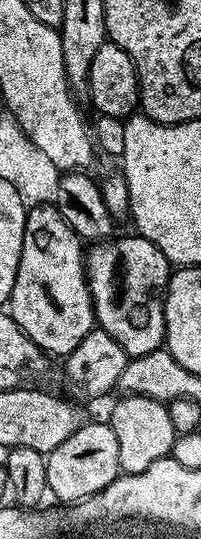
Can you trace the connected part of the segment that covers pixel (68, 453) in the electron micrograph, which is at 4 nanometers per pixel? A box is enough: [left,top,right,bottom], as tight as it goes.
[46,421,122,505]

